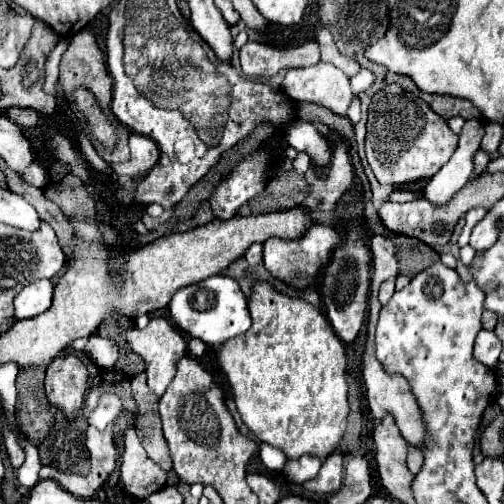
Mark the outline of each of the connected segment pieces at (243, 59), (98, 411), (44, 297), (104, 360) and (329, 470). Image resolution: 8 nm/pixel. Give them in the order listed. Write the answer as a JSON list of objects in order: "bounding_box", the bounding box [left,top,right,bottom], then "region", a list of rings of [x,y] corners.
[{"bounding_box":[240,40,320,78],"region":[[[308,40],[296,48],[274,48],[260,42],[246,42],[240,48],[240,64],[246,76],[270,78],[282,68],[312,66],[320,60],[320,46]]]},{"bounding_box":[88,398,122,430],"region":[[[102,398],[98,402],[98,406],[90,412],[88,422],[92,426],[96,426],[98,430],[104,430],[108,424],[112,424],[116,420],[116,416],[122,412],[122,400],[120,398]]]},{"bounding_box":[14,280,52,320],"region":[[[38,280],[22,288],[22,292],[14,298],[14,318],[26,320],[48,310],[52,302],[52,288],[50,280]]]},{"bounding_box":[84,334,120,370],"region":[[[92,334],[92,338],[90,338],[88,346],[84,348],[84,352],[102,370],[114,368],[118,364],[118,358],[120,358],[120,346],[118,346],[118,342],[110,340],[110,338],[102,338],[98,334]]]},{"bounding_box":[306,450,342,494],"region":[[[336,450],[322,462],[318,476],[306,482],[306,488],[318,494],[334,494],[340,486],[342,486],[342,454]]]}]

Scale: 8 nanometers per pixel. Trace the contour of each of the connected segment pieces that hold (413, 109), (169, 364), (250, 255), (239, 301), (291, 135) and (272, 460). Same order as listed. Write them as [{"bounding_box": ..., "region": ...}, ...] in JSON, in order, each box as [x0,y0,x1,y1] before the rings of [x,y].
[{"bounding_box":[366,84,458,186],"region":[[[390,84],[372,96],[368,108],[366,158],[380,184],[402,186],[432,178],[456,152],[458,136],[432,108],[412,92]]]},{"bounding_box":[124,318,186,396],"region":[[[152,318],[150,324],[144,330],[128,330],[124,334],[128,338],[128,346],[132,352],[140,354],[144,364],[146,364],[146,376],[148,376],[148,386],[156,396],[162,396],[168,384],[172,382],[176,374],[176,364],[182,356],[186,356],[186,342],[180,336],[180,332],[166,320],[166,318]]]},{"bounding_box":[246,244,262,266],"region":[[[252,244],[250,248],[248,248],[248,252],[246,252],[246,262],[250,264],[250,266],[258,266],[260,262],[262,262],[262,244]]]},{"bounding_box":[168,274,252,346],"region":[[[216,274],[198,284],[190,284],[186,288],[182,288],[170,300],[168,310],[170,310],[172,320],[182,330],[186,330],[190,336],[200,338],[202,342],[206,342],[210,346],[224,344],[226,340],[246,332],[252,324],[248,300],[246,300],[244,292],[240,290],[240,284],[224,274]]]},{"bounding_box":[286,120,330,166],"region":[[[294,120],[286,128],[286,140],[298,152],[306,150],[314,166],[326,166],[330,162],[330,144],[326,138],[322,138],[322,134],[310,122]]]},{"bounding_box":[260,444,286,470],"region":[[[262,444],[260,446],[260,462],[268,468],[268,470],[282,470],[282,466],[286,464],[286,456],[282,454],[282,450]]]}]

